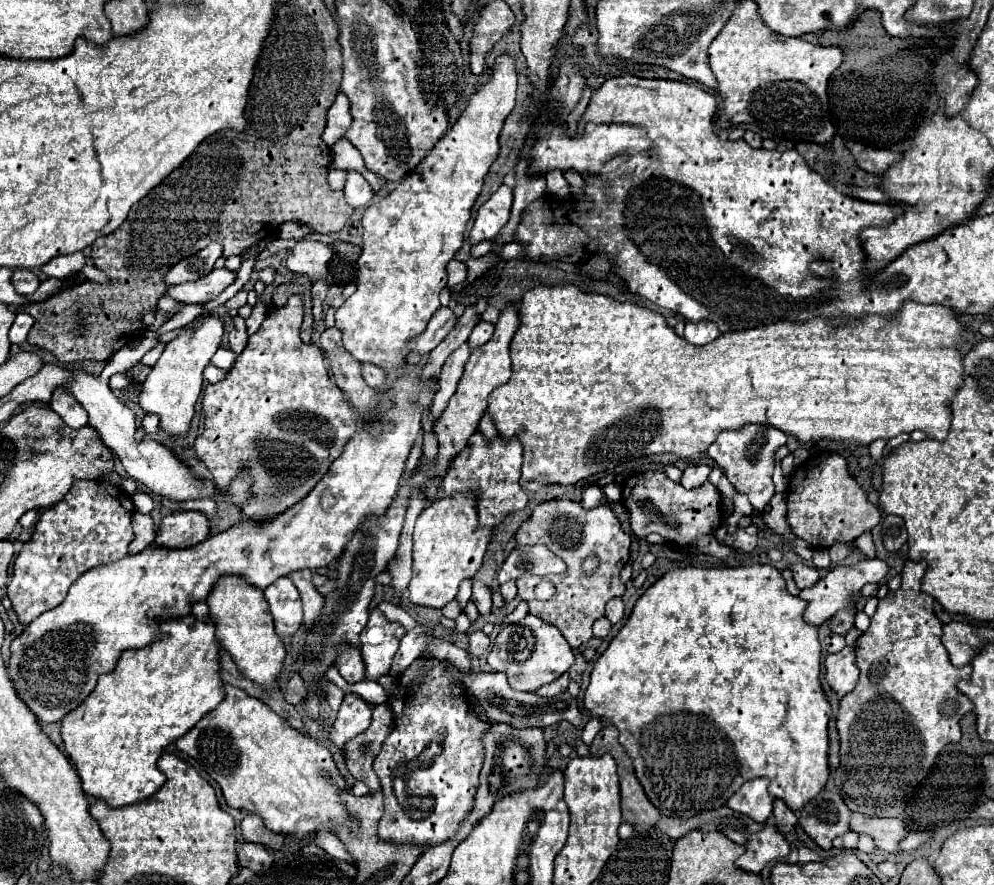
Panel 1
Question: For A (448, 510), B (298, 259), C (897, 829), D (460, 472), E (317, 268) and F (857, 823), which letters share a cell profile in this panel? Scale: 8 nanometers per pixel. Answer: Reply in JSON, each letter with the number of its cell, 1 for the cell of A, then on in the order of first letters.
{"A":1,"B":2,"C":3,"D":4,"E":2,"F":3}

